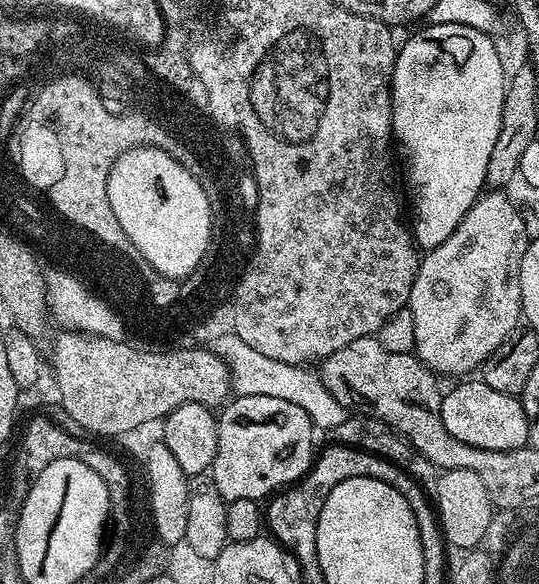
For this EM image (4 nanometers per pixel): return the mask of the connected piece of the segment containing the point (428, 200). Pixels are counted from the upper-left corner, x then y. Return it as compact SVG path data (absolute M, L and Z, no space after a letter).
M455 20L452 23L430 24L426 29L416 33L400 44L394 57L394 72L390 75L390 109L394 132L400 142L405 142L411 152L411 165L404 172L404 180L410 183L410 196L414 199L414 224L412 220L412 235L419 249L429 250L440 246L460 226L464 214L468 214L471 206L478 201L487 187L488 158L492 158L492 146L496 146L496 134L500 134L500 118L504 110L504 94L508 87L508 68L502 65L502 56L494 45L494 39L489 33L468 27Z

